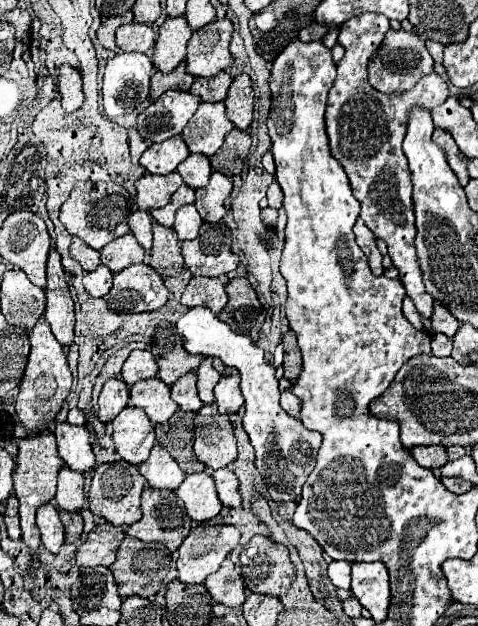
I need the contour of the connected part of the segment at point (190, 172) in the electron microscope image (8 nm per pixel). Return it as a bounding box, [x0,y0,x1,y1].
[177,153,213,189]

